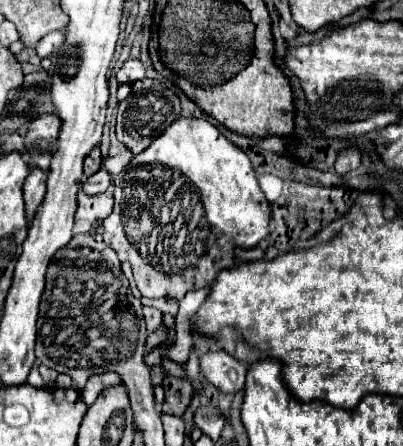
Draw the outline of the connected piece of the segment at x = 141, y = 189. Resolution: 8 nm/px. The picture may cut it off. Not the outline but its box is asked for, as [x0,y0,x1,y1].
[103,116,271,300]

